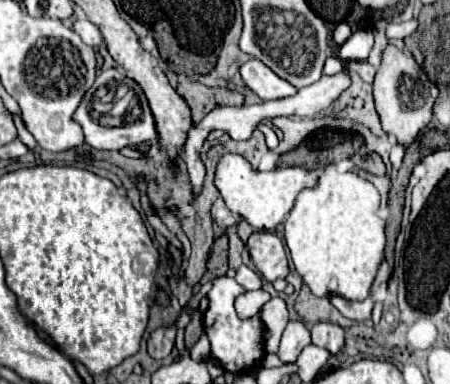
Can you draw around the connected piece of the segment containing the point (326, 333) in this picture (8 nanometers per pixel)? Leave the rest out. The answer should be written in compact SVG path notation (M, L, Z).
M317 322L311 328L311 342L329 350L331 354L339 354L345 346L345 328L331 322Z

